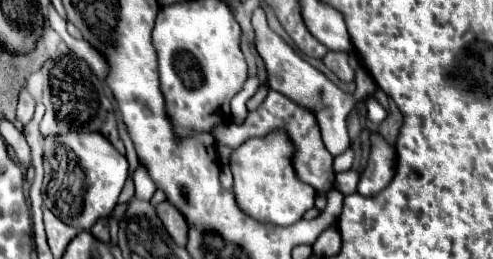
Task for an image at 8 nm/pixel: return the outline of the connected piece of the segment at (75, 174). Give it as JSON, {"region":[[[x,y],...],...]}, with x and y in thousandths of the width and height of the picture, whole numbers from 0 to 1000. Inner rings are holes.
{"region":[[[142,506],[138,521],[110,521],[89,537],[89,707],[85,707],[85,761],[89,792],[130,861],[146,876],[162,876],[178,892],[199,846],[211,846],[227,822],[239,784],[239,753],[252,722],[260,683],[260,622],[243,598],[227,552],[219,552],[203,514],[158,514]]]}

